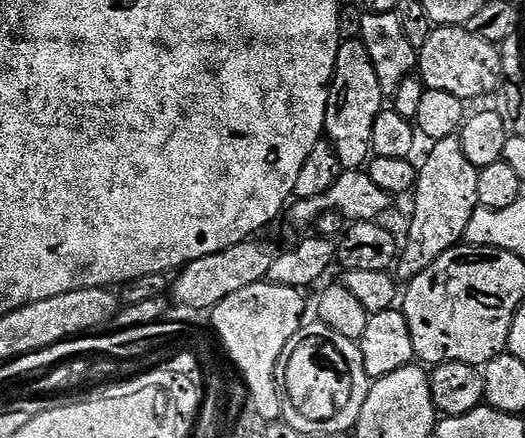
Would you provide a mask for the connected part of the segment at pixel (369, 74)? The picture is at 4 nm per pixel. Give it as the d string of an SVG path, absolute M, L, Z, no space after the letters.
M359 38L342 40L335 58L333 83L329 85L324 135L324 139L335 146L342 169L361 170L368 165L373 156L371 130L375 130L375 118L383 111L381 100L383 93L367 46Z

